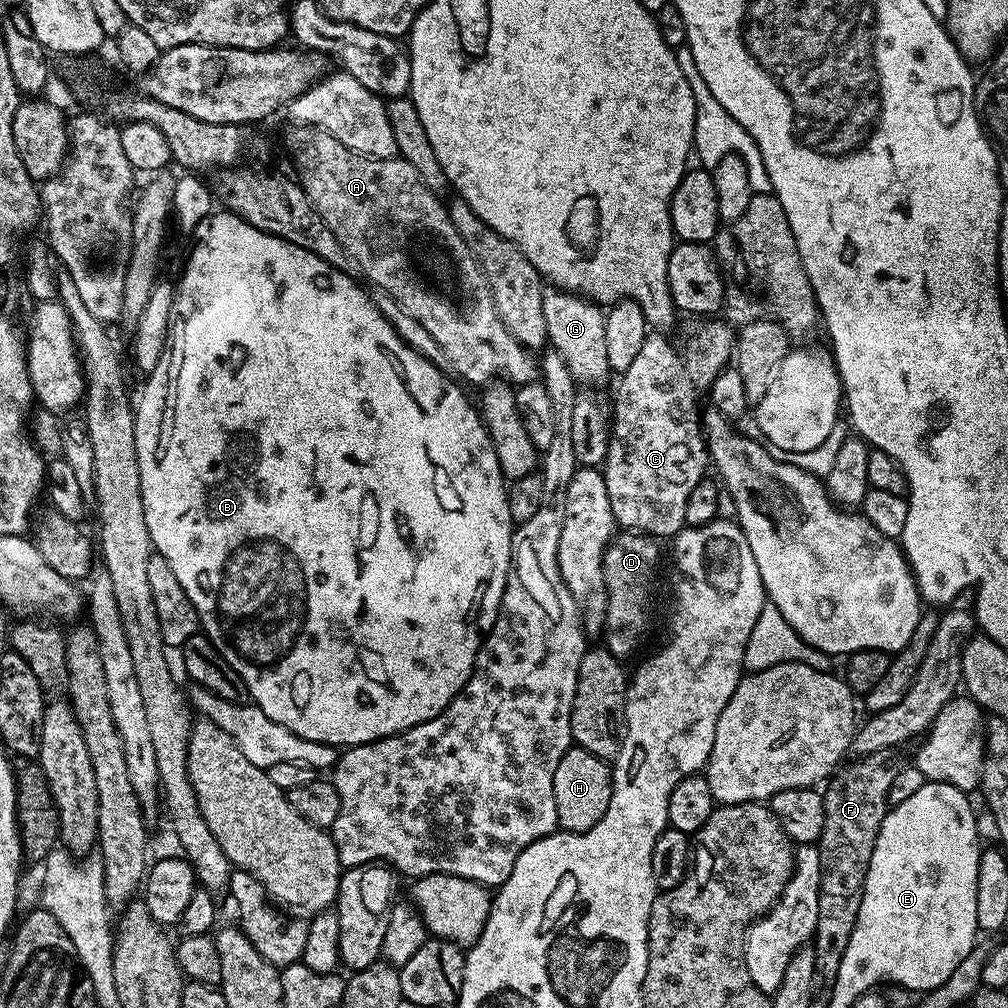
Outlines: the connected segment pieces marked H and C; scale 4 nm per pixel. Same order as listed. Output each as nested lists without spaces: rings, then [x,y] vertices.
[[[579,746],[569,748],[568,753],[558,762],[558,770],[554,770],[554,806],[558,810],[557,825],[565,832],[588,832],[606,814],[606,806],[610,806],[612,797],[612,768],[609,761],[590,754],[590,750]]]
[[[708,318],[701,324],[704,325],[693,334],[688,349],[681,356],[664,337],[667,335],[649,335],[634,362],[630,362],[630,370],[619,377],[616,405],[610,408],[608,457],[604,459],[602,471],[606,494],[610,494],[610,510],[621,529],[642,532],[653,538],[675,537],[685,527],[686,498],[690,498],[694,486],[705,479],[704,467],[709,467],[710,457],[708,445],[704,443],[702,408],[696,405],[696,399],[711,388],[720,372],[729,367],[734,356],[736,332],[733,325],[720,318]]]

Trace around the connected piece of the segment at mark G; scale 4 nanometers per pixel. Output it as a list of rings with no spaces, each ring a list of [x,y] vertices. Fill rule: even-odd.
[[[548,286],[544,289],[542,298],[542,314],[546,318],[548,331],[548,344],[558,353],[566,366],[570,366],[570,374],[576,379],[577,385],[596,386],[604,384],[610,377],[610,369],[606,362],[606,322],[604,321],[605,309],[601,305],[574,292],[566,292],[562,288]]]

